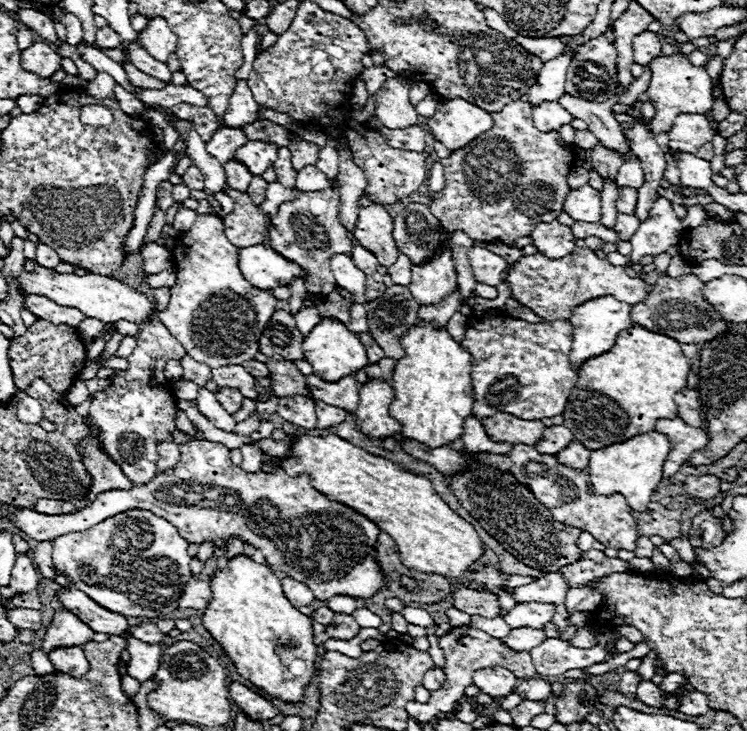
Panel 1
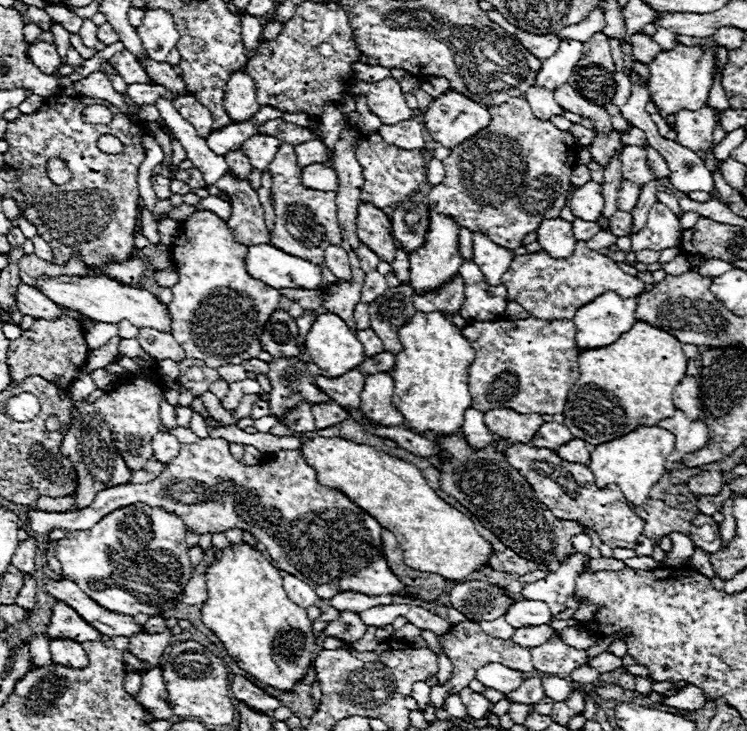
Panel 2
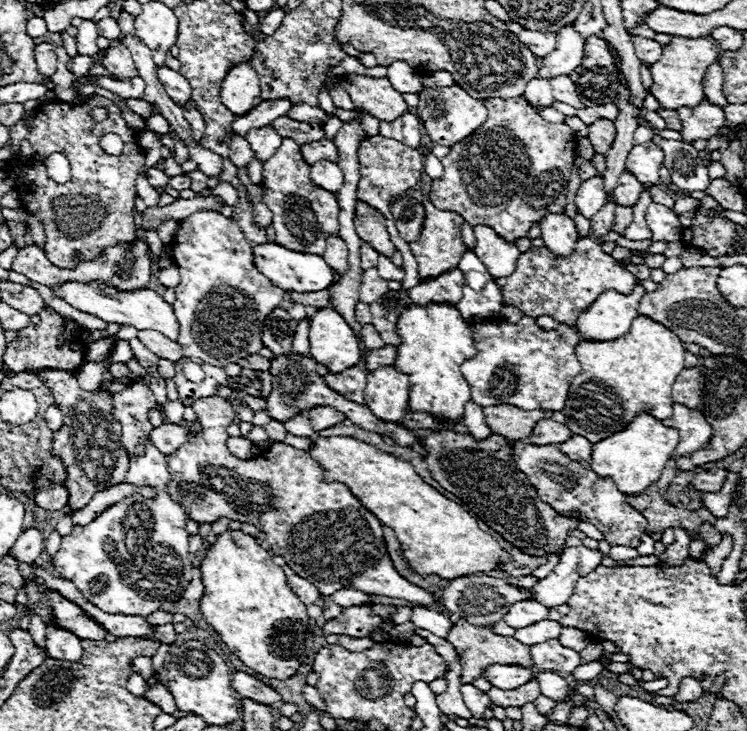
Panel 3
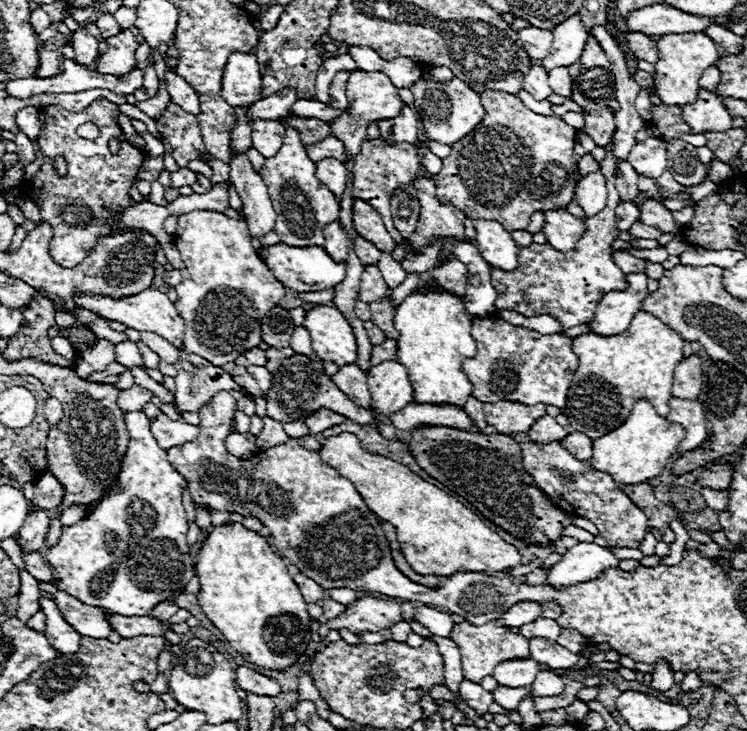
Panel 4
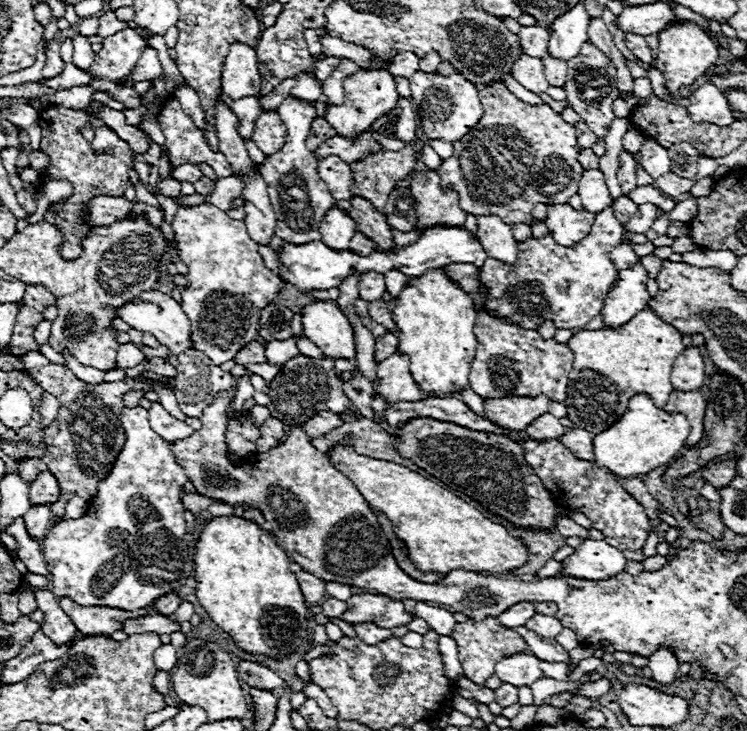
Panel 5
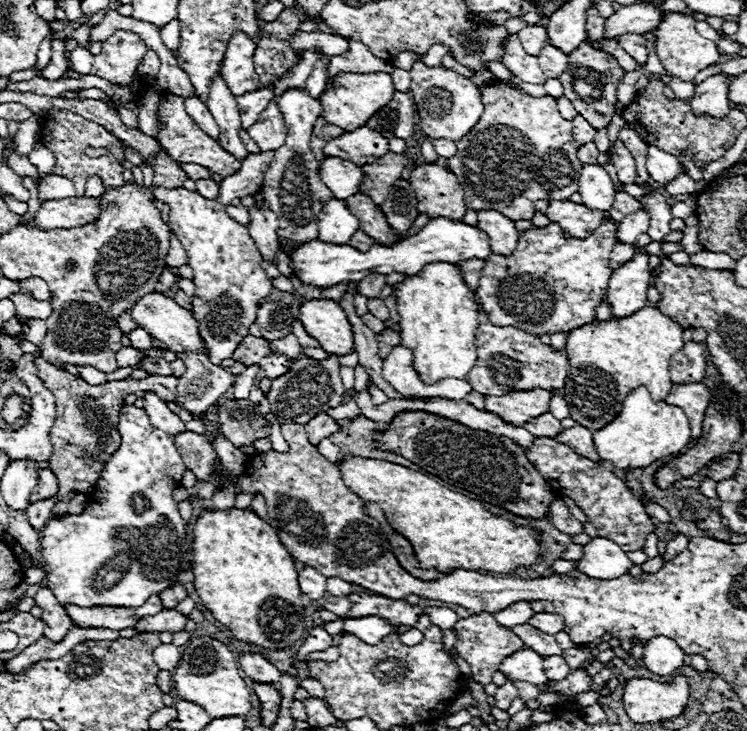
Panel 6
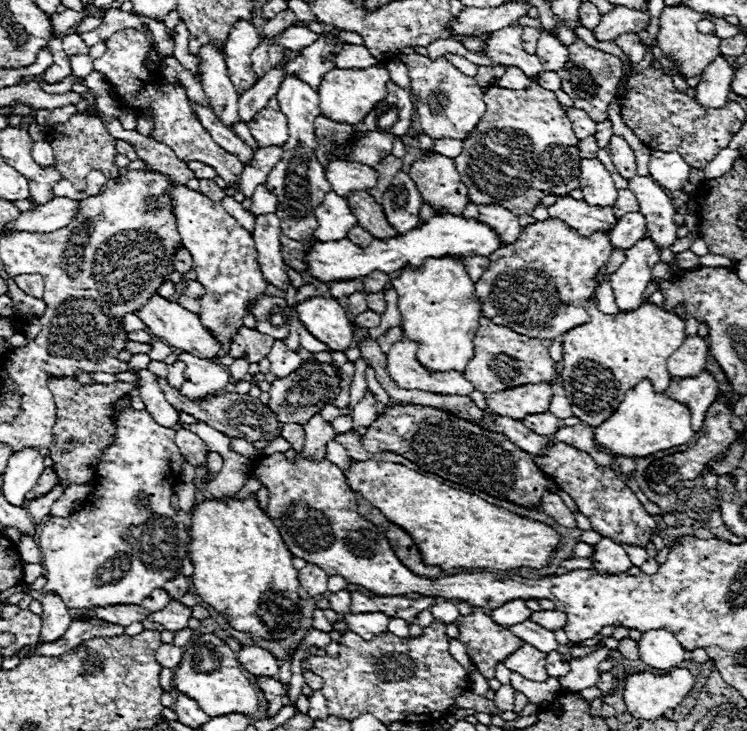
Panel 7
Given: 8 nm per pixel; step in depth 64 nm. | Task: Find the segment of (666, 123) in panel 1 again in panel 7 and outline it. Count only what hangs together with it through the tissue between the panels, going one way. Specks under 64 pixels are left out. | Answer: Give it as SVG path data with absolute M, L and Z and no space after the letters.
M666 6L660 14L660 32L658 32L658 48L676 62L682 76L692 78L698 76L710 62L720 56L720 38L718 36L704 36L698 32L696 24L702 20L700 12L694 12L686 6Z

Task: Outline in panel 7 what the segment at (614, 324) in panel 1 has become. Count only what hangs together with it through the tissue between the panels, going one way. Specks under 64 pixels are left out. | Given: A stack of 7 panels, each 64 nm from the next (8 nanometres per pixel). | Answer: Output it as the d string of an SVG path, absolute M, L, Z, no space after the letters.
M650 238L640 240L628 250L622 266L610 276L610 286L620 312L630 312L642 306L642 294L652 280L650 272L656 262L660 262L660 256Z

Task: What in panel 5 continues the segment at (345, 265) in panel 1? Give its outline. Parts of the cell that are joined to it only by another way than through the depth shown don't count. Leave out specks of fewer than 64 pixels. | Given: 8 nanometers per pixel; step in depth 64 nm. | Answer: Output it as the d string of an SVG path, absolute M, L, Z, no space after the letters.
M332 208L324 220L322 220L322 242L336 250L342 252L348 248L350 238L356 234L356 224L350 216L344 216L340 208Z

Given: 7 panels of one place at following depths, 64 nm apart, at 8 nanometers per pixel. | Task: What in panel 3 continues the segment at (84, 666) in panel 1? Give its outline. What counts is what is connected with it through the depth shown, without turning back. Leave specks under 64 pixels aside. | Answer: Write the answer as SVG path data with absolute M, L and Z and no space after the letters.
M54 622L48 624L46 628L46 648L50 652L50 656L54 656L54 660L68 660L68 662L78 662L84 656L84 648L82 642L66 630L60 630L58 626L54 626Z

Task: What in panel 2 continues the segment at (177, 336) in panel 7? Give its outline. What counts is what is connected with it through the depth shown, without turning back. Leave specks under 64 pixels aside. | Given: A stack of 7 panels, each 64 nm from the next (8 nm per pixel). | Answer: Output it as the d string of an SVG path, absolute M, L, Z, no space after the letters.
M38 276L34 278L34 282L36 288L42 294L50 296L50 300L54 300L56 304L74 308L82 312L82 316L92 318L96 322L118 324L120 320L128 320L138 328L162 328L164 332L170 332L170 318L166 306L160 304L158 298L148 290L132 288L106 276L84 276L84 278L82 276L56 276L56 278Z

